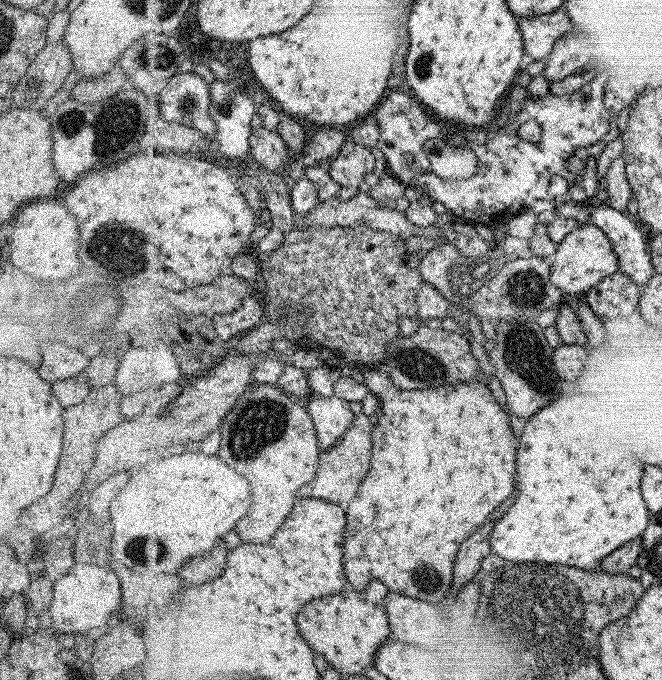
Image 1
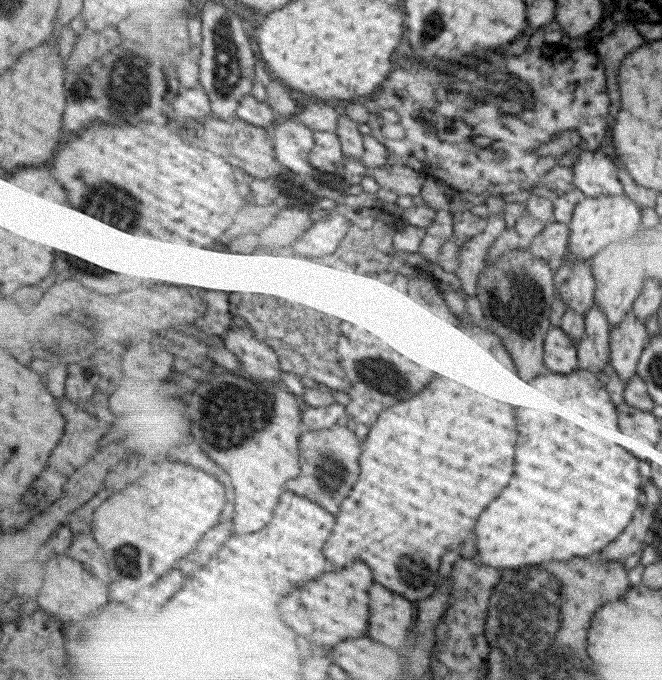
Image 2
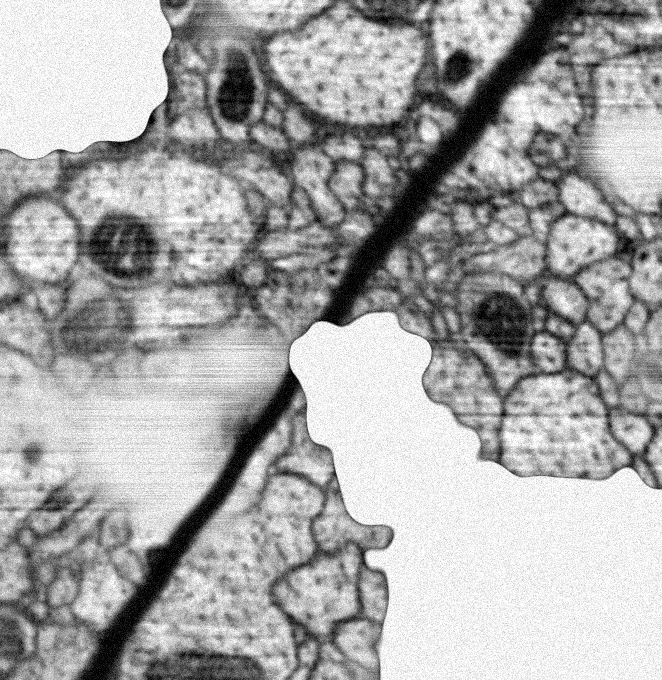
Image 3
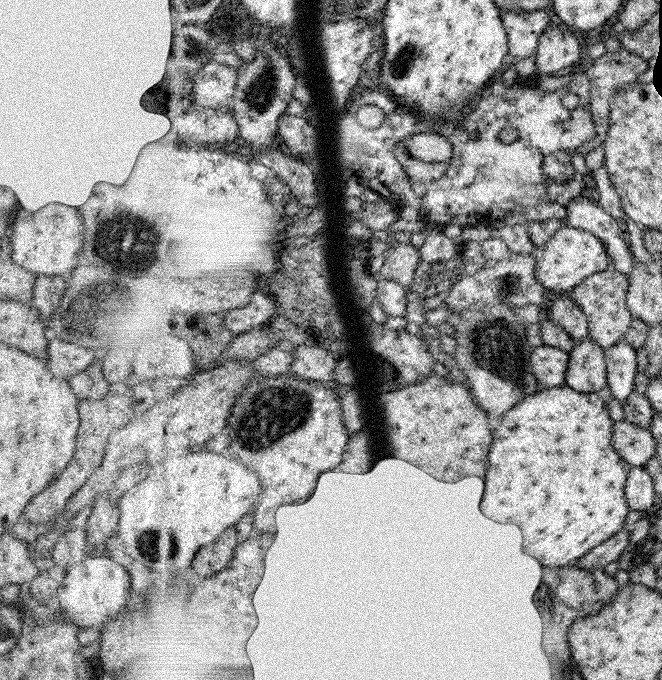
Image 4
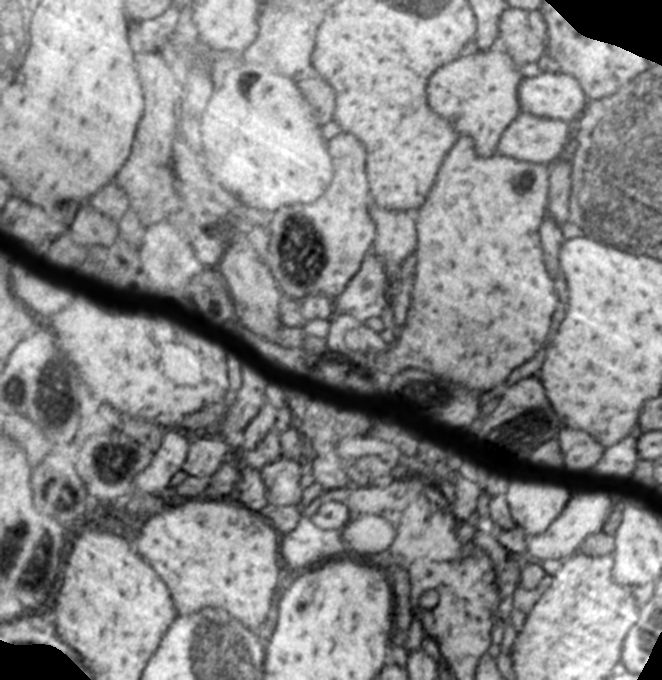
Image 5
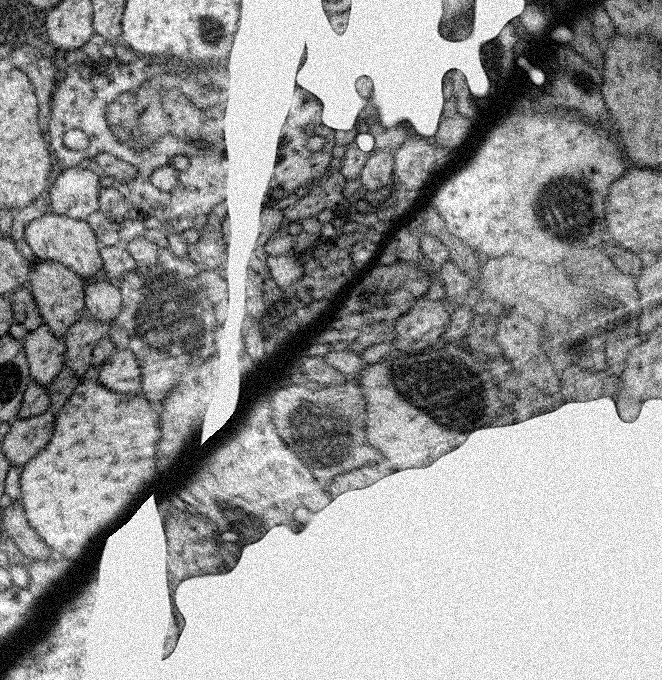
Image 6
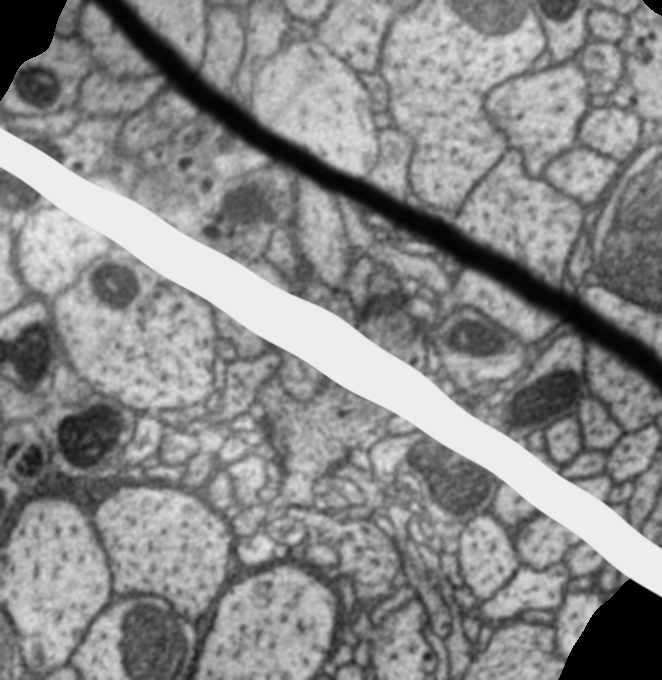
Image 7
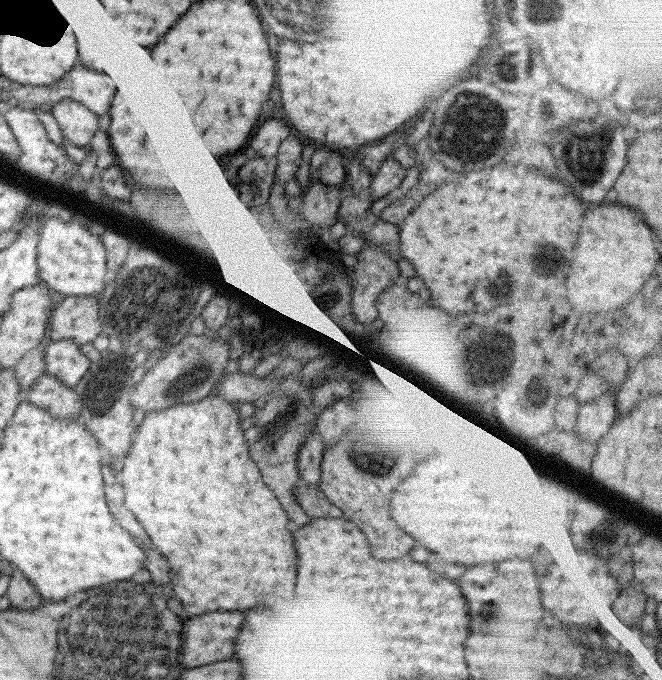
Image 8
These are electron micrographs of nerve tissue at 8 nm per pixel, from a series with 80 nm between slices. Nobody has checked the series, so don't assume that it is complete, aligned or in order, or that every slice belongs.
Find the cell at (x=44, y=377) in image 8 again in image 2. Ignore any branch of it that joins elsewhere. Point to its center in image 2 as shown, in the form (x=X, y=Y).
(x=593, y=353)

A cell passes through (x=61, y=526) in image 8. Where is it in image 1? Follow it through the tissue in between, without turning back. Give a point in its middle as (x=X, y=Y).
(x=580, y=497)

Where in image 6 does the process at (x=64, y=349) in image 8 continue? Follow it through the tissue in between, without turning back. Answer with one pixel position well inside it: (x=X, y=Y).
(x=120, y=373)

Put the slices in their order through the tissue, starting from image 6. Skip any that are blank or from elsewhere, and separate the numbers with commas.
6, 2, 3, 4, 1, 5, 7, 8

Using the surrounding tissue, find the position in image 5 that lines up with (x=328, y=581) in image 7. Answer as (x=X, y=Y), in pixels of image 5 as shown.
(x=382, y=559)

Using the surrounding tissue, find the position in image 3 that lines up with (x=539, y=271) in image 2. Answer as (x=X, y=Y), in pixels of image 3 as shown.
(x=517, y=278)

